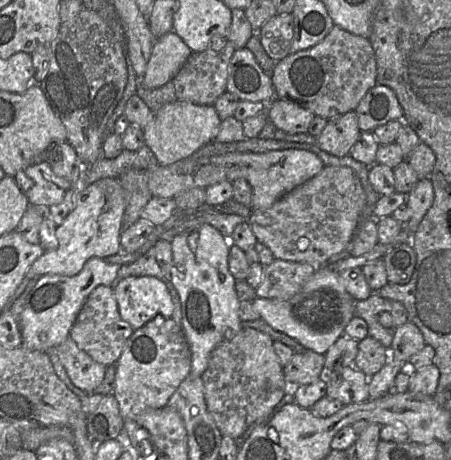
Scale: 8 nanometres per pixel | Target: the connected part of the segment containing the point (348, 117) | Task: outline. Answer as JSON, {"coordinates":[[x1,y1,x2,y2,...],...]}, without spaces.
{"coordinates":[[349,111,328,123,316,138,316,145,323,151,337,156,349,155,361,133,355,111]]}

